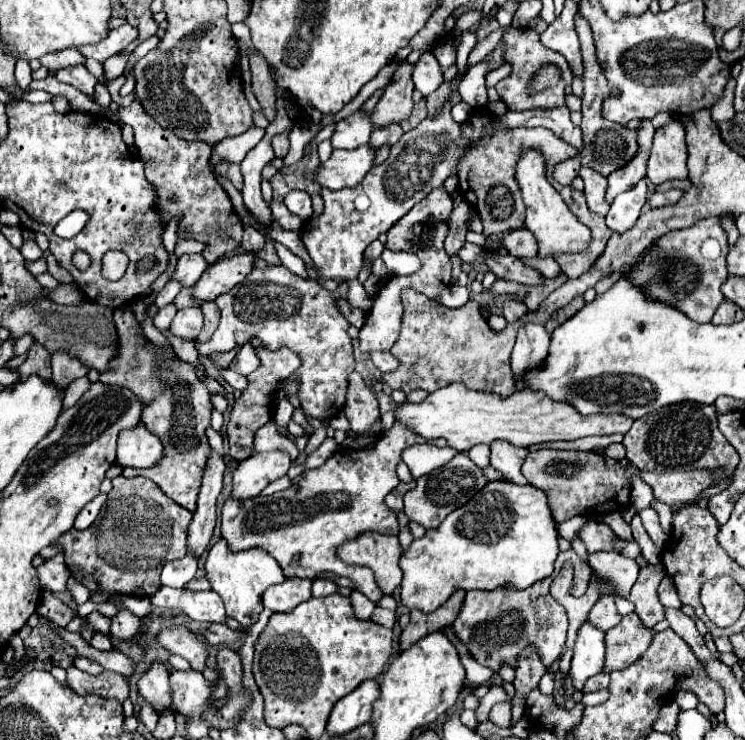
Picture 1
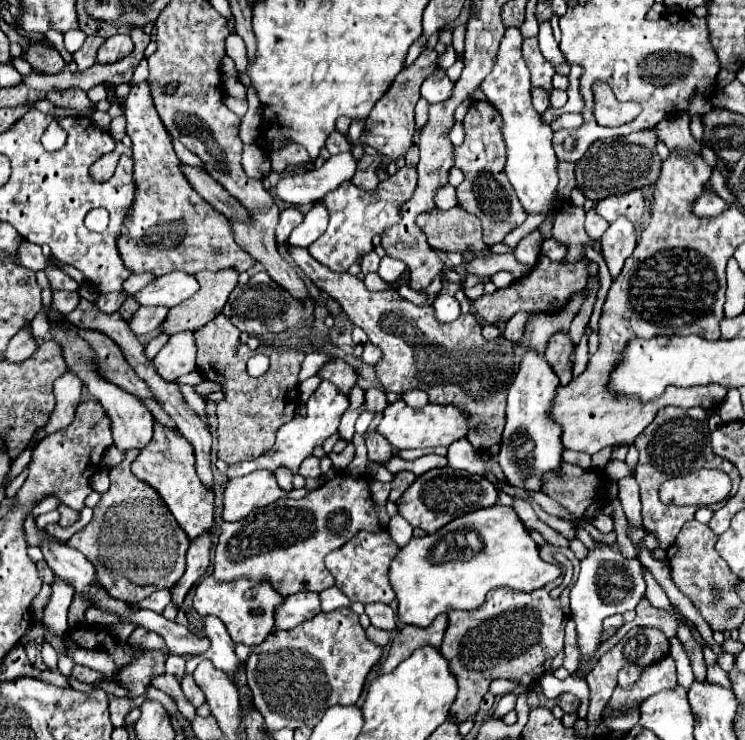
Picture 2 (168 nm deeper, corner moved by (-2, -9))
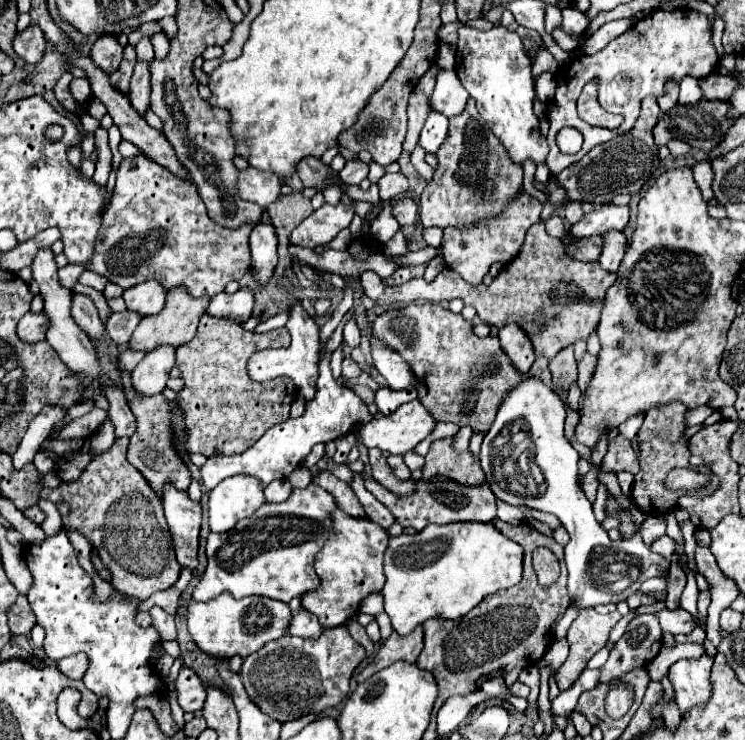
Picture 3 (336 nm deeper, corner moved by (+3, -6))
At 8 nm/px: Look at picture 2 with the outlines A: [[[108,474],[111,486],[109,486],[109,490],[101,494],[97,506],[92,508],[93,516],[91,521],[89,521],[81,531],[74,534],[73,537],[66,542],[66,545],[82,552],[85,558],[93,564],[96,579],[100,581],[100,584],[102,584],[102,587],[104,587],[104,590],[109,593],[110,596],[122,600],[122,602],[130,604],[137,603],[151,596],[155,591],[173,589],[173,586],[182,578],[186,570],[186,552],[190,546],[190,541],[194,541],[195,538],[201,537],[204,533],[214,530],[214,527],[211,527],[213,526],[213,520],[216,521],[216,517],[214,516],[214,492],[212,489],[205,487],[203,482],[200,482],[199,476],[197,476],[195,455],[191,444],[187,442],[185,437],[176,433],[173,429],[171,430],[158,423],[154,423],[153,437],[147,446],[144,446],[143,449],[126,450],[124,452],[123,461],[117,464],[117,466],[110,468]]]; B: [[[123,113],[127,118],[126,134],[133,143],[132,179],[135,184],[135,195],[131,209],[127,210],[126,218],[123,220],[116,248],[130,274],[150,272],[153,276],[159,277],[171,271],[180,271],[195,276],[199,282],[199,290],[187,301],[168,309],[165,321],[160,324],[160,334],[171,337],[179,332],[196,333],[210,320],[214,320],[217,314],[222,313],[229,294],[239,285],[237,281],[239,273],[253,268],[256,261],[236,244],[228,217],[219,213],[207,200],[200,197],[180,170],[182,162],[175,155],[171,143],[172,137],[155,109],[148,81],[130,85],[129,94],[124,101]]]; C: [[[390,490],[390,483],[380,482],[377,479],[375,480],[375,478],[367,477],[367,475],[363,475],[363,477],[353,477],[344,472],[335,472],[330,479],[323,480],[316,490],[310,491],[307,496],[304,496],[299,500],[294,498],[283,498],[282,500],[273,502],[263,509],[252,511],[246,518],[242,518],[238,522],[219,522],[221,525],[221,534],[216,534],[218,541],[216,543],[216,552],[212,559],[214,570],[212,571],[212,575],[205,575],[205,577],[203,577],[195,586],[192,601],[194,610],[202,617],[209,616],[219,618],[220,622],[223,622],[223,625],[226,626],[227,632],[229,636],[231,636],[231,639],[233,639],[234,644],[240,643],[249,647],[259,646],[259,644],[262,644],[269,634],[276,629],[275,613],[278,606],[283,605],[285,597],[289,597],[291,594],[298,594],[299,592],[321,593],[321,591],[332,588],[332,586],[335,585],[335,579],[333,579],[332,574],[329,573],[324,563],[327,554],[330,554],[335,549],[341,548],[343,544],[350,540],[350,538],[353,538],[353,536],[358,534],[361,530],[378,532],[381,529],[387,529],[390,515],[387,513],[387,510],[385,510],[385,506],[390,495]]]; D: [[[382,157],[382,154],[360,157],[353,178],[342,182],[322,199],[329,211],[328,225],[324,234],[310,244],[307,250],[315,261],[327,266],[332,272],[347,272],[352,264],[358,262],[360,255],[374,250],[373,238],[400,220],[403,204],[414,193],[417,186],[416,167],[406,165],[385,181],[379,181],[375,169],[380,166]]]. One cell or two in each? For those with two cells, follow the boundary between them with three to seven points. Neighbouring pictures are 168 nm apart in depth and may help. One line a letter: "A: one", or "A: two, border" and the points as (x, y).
A: two, border (141, 449), (130, 464), (130, 470), (159, 494), (175, 522), (190, 540)
B: two, border (238, 273), (234, 269), (228, 268), (214, 272), (200, 270), (194, 275)
C: two, border (212, 575), (216, 581), (228, 581), (244, 576), (256, 581), (263, 580), (283, 598)
D: two, border (349, 181), (365, 190), (374, 190), (375, 185), (379, 181)

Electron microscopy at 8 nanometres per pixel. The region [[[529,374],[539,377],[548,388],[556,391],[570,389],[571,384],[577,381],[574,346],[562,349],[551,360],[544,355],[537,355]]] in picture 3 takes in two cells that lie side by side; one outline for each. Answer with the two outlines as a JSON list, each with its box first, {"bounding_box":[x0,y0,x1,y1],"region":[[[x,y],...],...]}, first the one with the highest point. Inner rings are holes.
[{"bounding_box":[550,345,577,390],"region":[[[569,345],[562,349],[550,360],[550,372],[554,389],[568,390],[573,382],[577,381],[577,360],[575,358],[575,349]]]},{"bounding_box":[529,355,554,389],"region":[[[537,355],[529,374],[539,377],[548,388],[554,389],[552,374],[549,367],[550,360],[544,355]]]}]

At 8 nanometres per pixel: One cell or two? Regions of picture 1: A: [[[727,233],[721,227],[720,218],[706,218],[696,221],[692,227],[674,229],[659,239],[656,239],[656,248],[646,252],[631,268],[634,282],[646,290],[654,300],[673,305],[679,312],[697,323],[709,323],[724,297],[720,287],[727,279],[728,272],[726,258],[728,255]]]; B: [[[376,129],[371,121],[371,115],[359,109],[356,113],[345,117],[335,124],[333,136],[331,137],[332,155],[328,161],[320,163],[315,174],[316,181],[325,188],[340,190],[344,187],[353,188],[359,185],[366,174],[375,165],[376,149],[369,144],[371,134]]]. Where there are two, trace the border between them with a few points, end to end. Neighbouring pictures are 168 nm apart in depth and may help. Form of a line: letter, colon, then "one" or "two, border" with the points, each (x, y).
A: one
B: two, border (368, 144), (360, 144), (350, 149), (334, 149)

